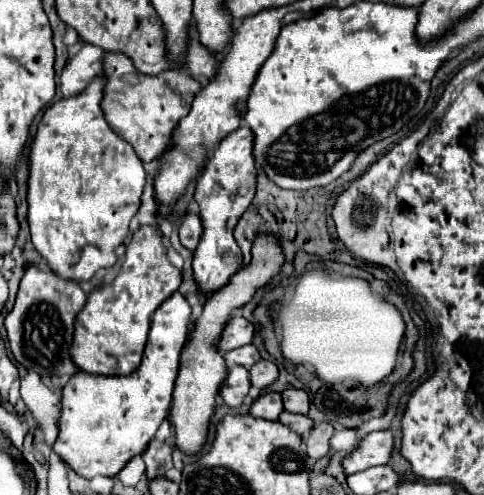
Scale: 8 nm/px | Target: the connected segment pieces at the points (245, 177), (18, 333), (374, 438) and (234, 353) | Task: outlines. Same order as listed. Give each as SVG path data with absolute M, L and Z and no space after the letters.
M247 126L237 128L217 144L211 152L207 168L197 182L195 200L199 204L199 216L203 220L203 236L193 254L193 278L199 290L205 296L211 296L225 284L229 284L231 276L241 268L243 256L233 238L233 226L247 210L255 196L257 186L257 168L253 162L253 132Z
M29 266L17 292L13 310L5 318L5 328L15 360L35 370L39 376L69 378L75 374L69 348L73 338L73 324L77 312L83 308L87 296L75 280L65 280L47 266Z
M389 430L371 432L359 442L359 446L351 454L343 458L341 462L343 472L355 474L355 472L379 466L379 464L387 464L381 460L389 460L391 448L393 448L393 434Z
M241 346L241 348L235 348L235 350L229 350L227 354L223 354L225 358L225 364L227 366L233 366L233 364L241 364L245 368L249 368L249 364L255 364L261 356L257 352L255 346Z

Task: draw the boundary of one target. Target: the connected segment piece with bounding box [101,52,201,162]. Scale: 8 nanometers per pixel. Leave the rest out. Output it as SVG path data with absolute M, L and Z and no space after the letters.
M105 54L105 100L101 104L107 124L129 142L135 154L143 162L151 162L163 156L173 146L173 130L179 120L189 114L193 96L201 90L201 84L185 72L161 72L159 76L147 76L135 70L133 62L125 54Z

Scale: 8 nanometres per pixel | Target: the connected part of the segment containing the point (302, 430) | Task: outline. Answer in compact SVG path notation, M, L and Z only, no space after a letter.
M281 412L279 416L279 422L285 424L287 428L291 428L293 432L297 432L299 436L305 436L311 428L313 428L313 422L307 418L307 416L301 416L301 414L291 414L291 412Z

